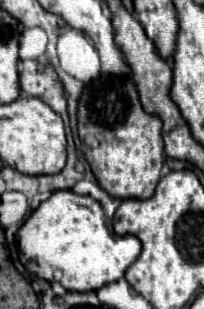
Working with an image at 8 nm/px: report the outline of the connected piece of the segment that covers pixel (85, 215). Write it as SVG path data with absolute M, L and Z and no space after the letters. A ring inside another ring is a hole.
M71 190L53 192L49 200L41 202L41 206L19 228L17 236L19 236L19 250L23 254L25 268L47 282L59 282L69 292L95 292L105 284L117 282L119 278L123 278L125 270L135 262L135 258L141 252L141 242L135 236L131 234L117 236L115 232L109 230L107 218L101 206L93 198L77 196Z

